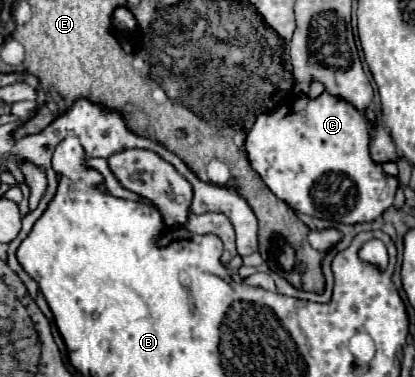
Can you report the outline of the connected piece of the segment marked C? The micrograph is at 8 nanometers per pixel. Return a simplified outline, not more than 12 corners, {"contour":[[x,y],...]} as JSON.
{"contour":[[322,92],[260,114],[246,154],[292,210],[376,220],[398,178]]}

